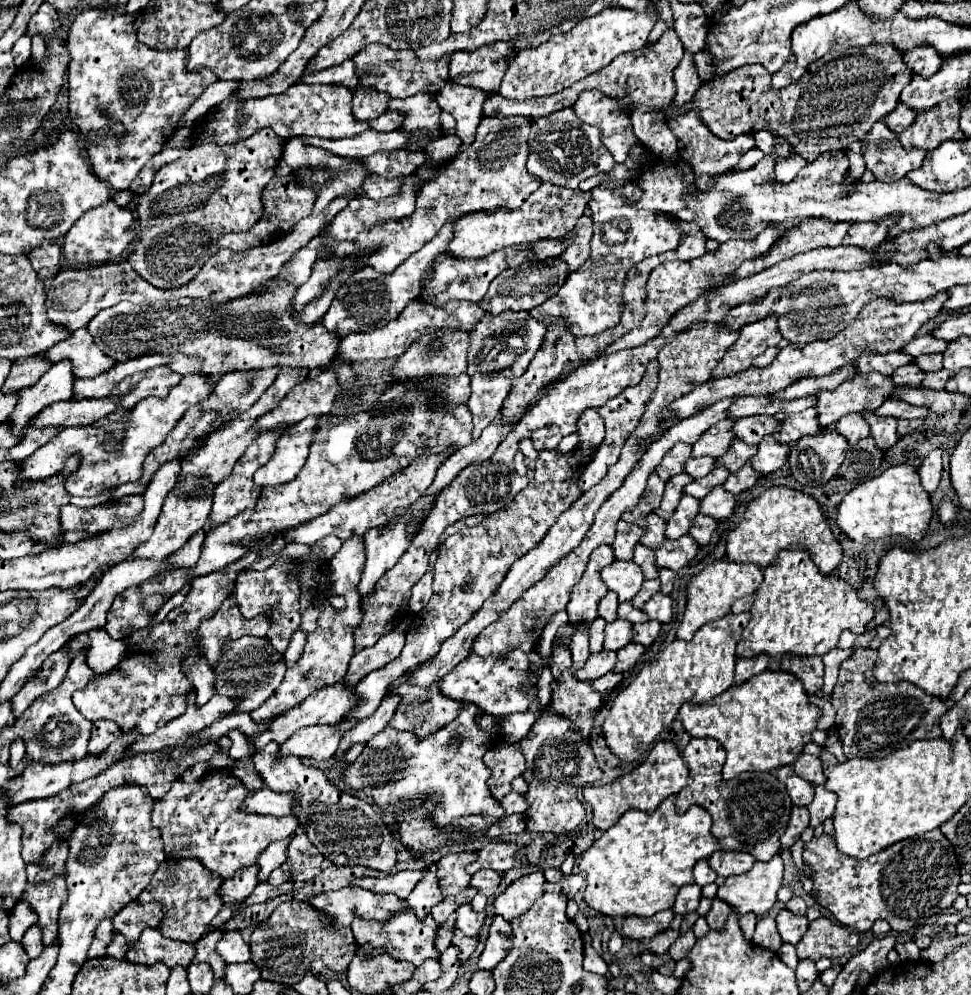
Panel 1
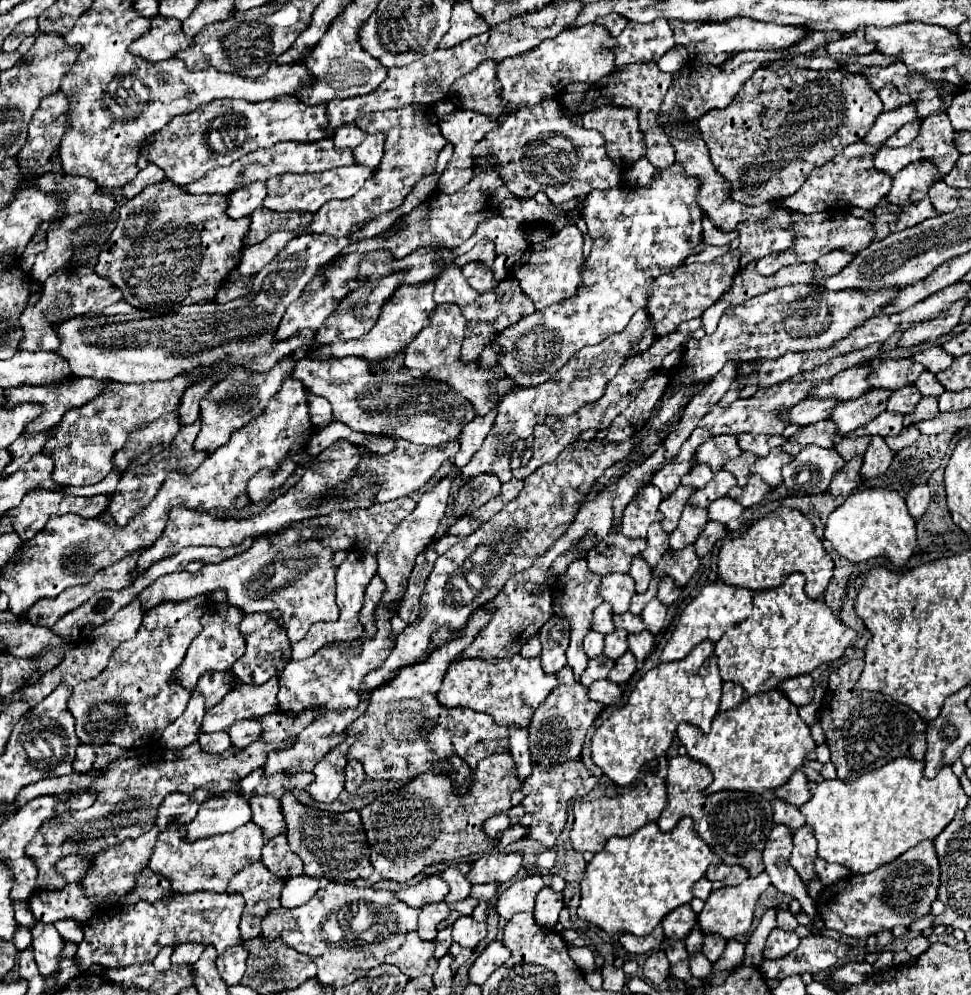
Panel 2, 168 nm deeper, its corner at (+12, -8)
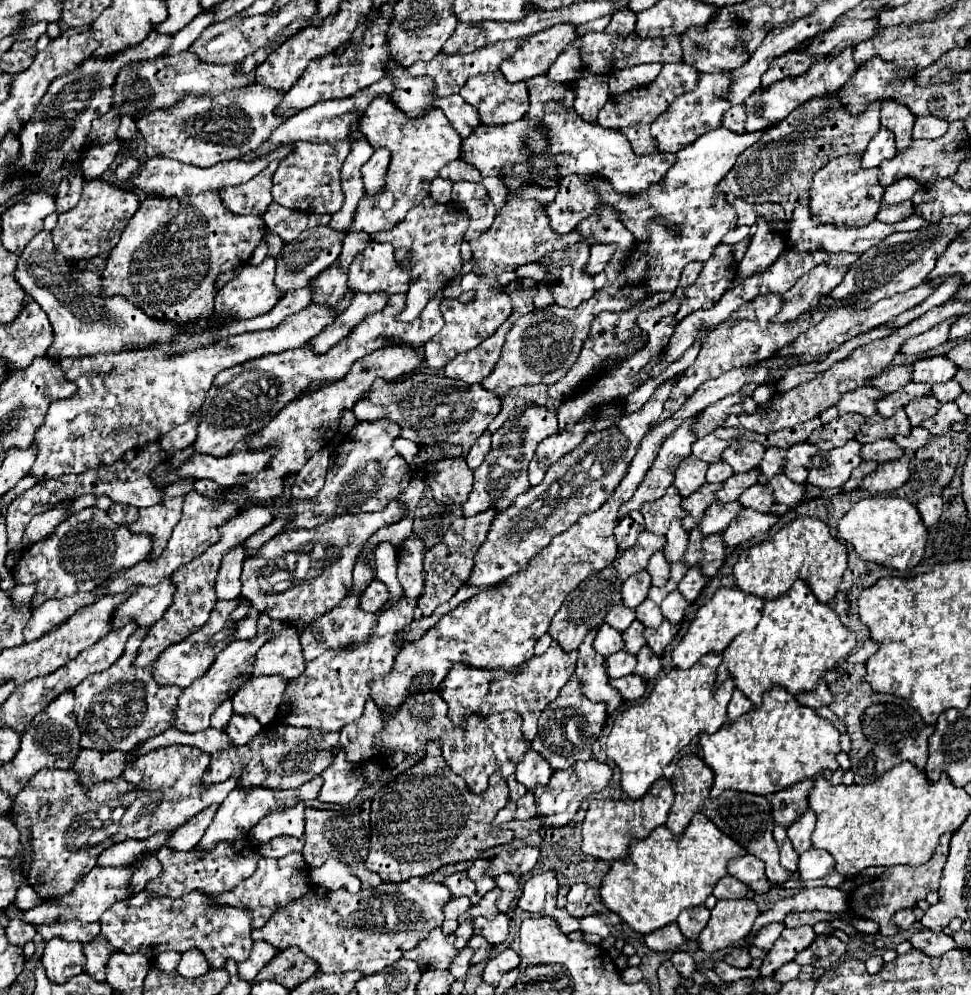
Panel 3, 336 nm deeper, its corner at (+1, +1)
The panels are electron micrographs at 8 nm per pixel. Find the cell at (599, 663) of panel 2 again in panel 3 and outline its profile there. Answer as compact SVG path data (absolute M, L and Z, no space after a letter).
M616 651L610 657L606 657L606 671L610 677L626 677L636 667L636 655L626 651Z

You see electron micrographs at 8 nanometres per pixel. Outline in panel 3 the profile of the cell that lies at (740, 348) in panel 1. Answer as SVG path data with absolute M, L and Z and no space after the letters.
M694 417L686 419L662 445L654 465L648 469L644 481L640 483L640 487L636 489L634 497L620 505L620 519L624 519L624 515L628 515L634 509L642 509L644 503L652 503L656 499L660 499L664 495L664 491L674 483L674 473L676 467L680 465L682 459L686 459L690 455L690 447L696 441L692 427L694 425Z

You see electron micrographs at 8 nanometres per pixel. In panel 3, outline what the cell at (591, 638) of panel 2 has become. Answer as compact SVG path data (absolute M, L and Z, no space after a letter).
M602 625L600 631L598 631L598 635L596 635L596 639L594 639L594 649L596 649L596 653L600 653L602 657L608 657L608 655L624 649L624 639L622 639L622 635L620 635L616 629L612 629L610 625Z

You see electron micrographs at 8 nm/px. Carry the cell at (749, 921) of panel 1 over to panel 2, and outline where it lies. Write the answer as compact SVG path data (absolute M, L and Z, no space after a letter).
M729 940L723 952L723 958L717 960L717 964L713 964L713 972L733 970L735 966L741 966L743 956L745 956L745 944L739 940Z

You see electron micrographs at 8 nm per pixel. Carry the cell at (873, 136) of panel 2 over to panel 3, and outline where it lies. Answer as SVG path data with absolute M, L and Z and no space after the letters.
M880 127L876 137L868 143L868 149L866 149L864 157L862 157L862 167L864 169L878 167L882 161L892 159L894 155L896 155L896 147L894 147L892 133L888 133L886 127Z

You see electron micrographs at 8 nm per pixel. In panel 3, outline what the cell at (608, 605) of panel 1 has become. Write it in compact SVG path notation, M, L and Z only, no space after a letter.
M618 603L618 605L614 605L612 609L610 609L610 613L606 615L606 623L610 625L610 627L614 627L616 631L626 631L630 625L632 625L632 621L636 619L636 613L632 611L632 609L628 609L628 607L624 607L622 603Z

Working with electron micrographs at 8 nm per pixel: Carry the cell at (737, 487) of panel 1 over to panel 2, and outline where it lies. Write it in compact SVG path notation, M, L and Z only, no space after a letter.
M751 474L747 484L745 486L733 486L727 496L737 500L741 506L753 506L757 502L763 500L763 496L769 492L771 488L757 476L757 474Z

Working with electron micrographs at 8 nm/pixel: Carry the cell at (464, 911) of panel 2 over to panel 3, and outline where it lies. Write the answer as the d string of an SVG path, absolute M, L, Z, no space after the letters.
M500 889L490 891L486 897L482 897L482 901L476 907L470 907L466 913L466 919L476 919L476 917L486 917L486 919L494 919L500 911L496 909L496 899L500 895Z

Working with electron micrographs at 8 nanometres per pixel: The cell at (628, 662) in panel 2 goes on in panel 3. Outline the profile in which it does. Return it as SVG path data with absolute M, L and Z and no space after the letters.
M648 645L642 647L636 657L638 657L638 665L634 669L634 675L642 677L642 679L652 679L662 671L662 663L660 663L658 655L654 655L654 651Z

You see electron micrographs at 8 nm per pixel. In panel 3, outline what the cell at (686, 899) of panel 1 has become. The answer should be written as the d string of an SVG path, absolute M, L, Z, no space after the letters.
M700 905L700 907L690 907L690 909L682 911L676 923L686 939L696 941L700 931L706 927L708 919L710 919L710 911L704 905Z

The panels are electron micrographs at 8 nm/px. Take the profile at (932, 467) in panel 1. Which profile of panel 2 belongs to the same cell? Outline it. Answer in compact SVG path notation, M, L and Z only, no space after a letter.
M919 484L917 488L911 488L911 492L907 494L907 506L909 506L909 514L919 520L925 510L927 510L927 504L931 500L931 494L929 494L929 486L927 484Z

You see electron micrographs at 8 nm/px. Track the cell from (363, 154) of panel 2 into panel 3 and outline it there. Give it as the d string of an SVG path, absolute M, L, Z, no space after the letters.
M376 149L374 155L362 167L362 179L368 195L376 195L386 183L386 171L390 163L388 149Z

